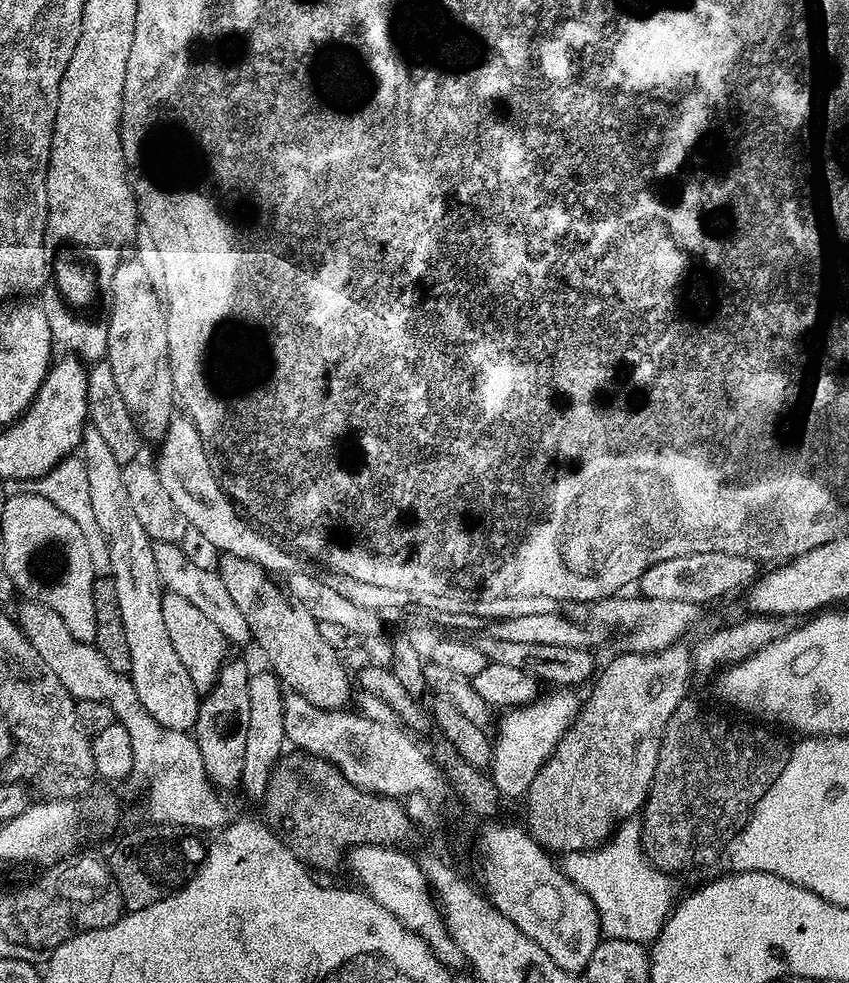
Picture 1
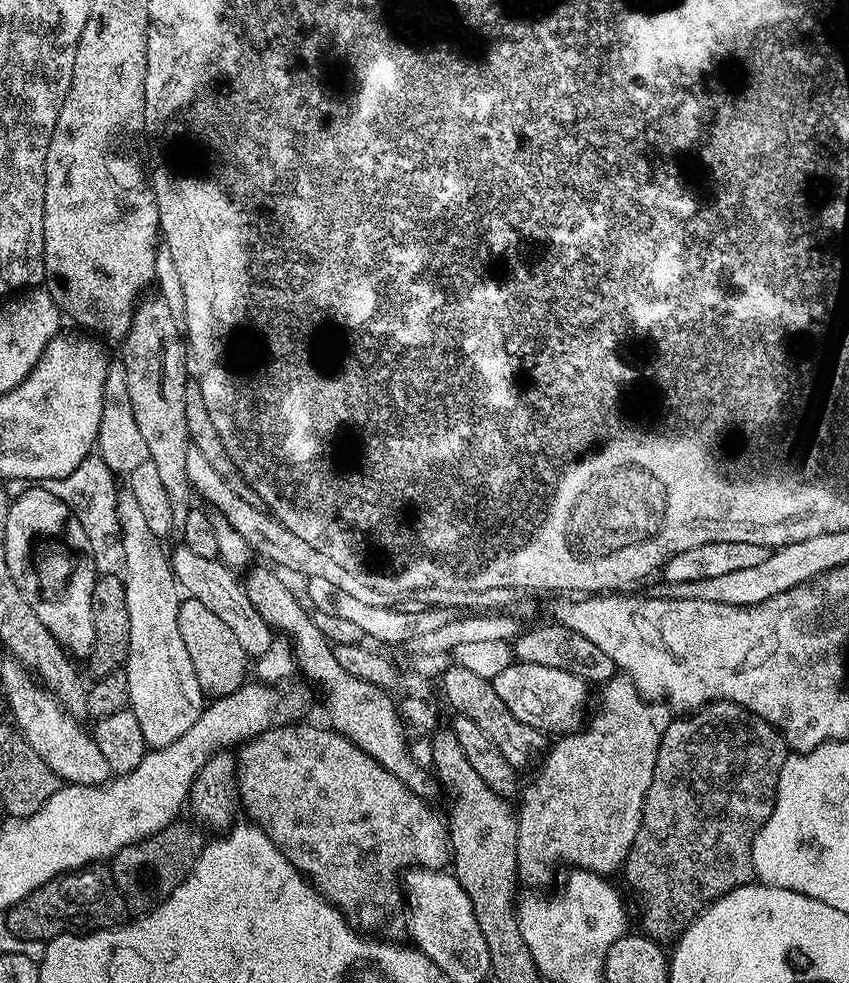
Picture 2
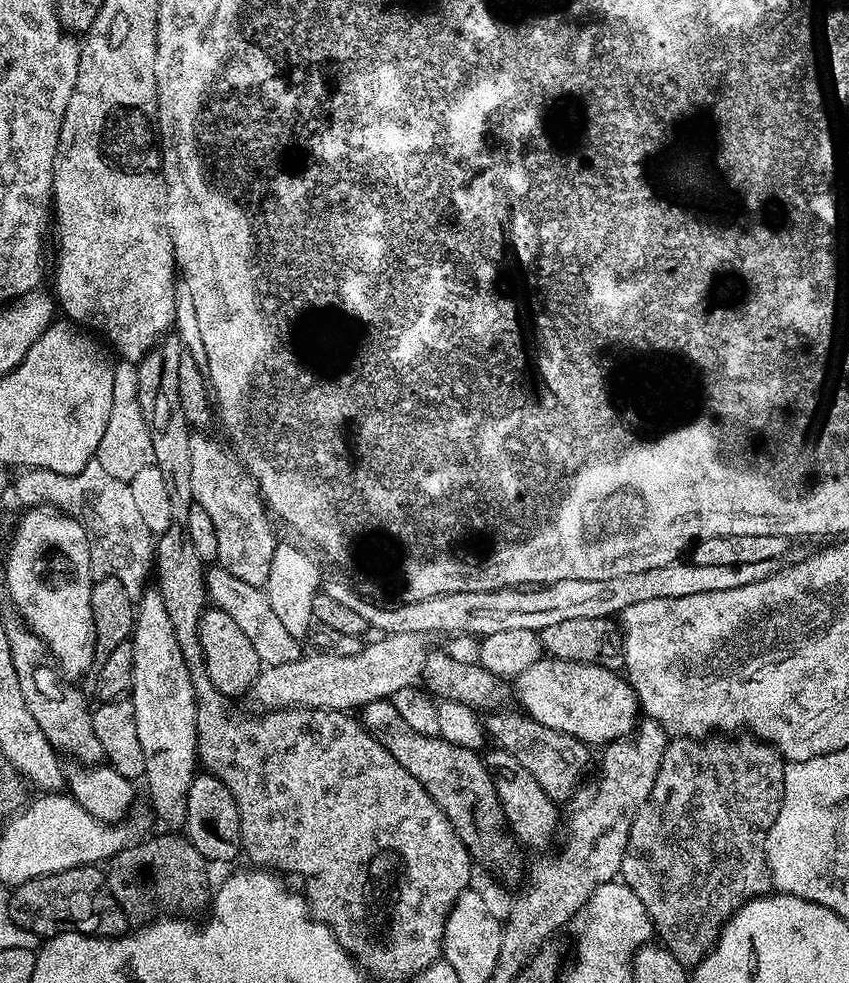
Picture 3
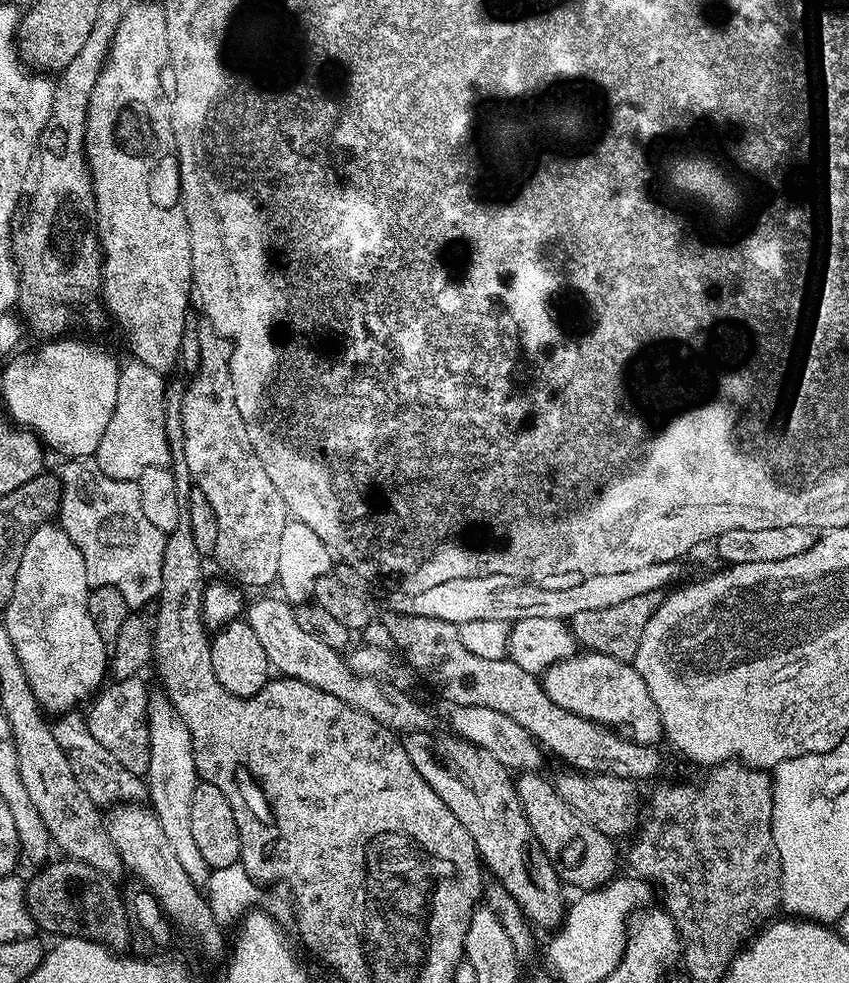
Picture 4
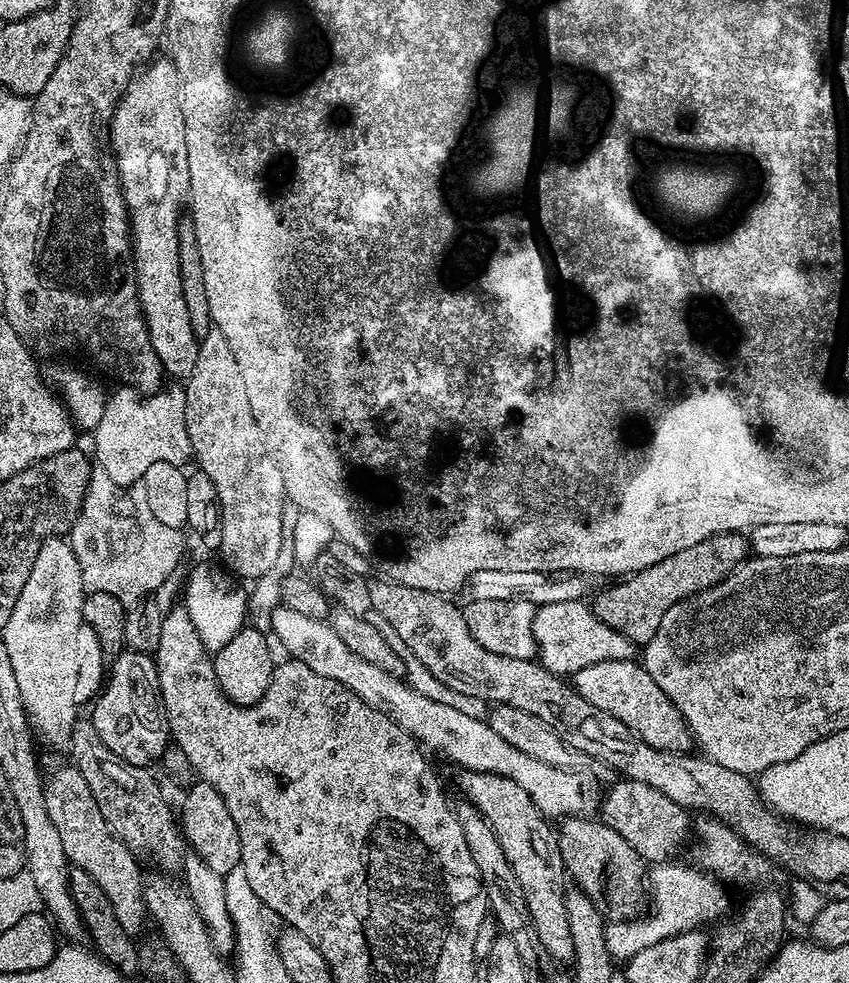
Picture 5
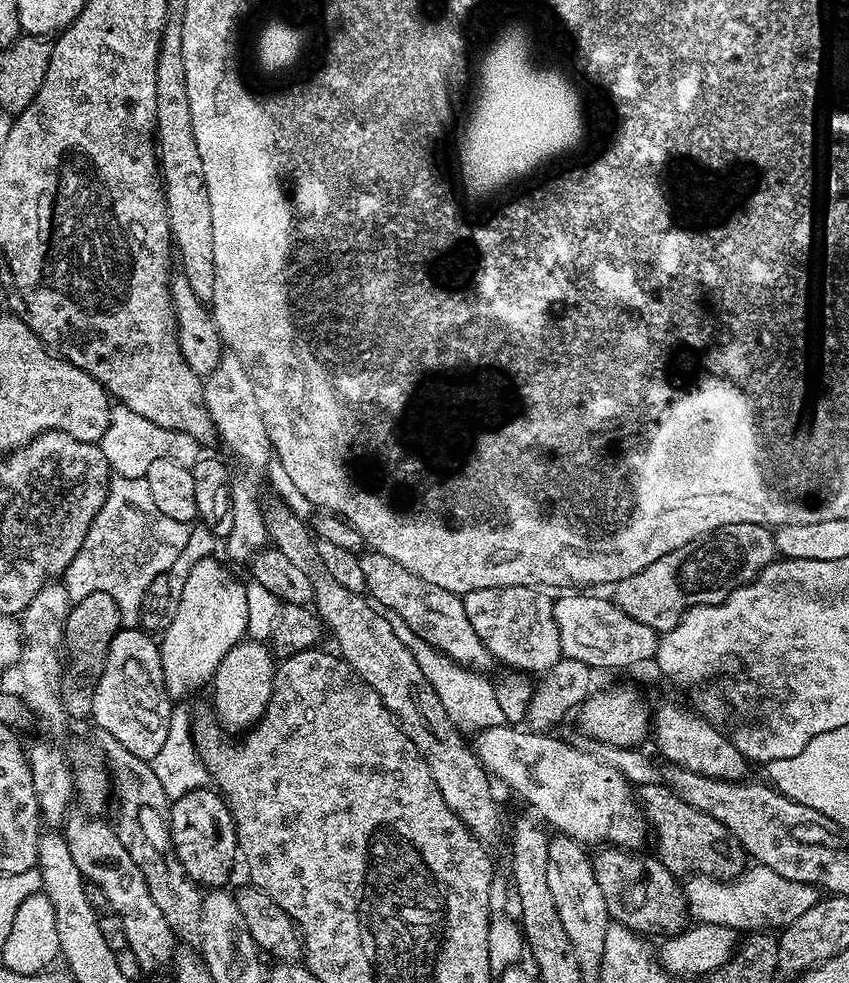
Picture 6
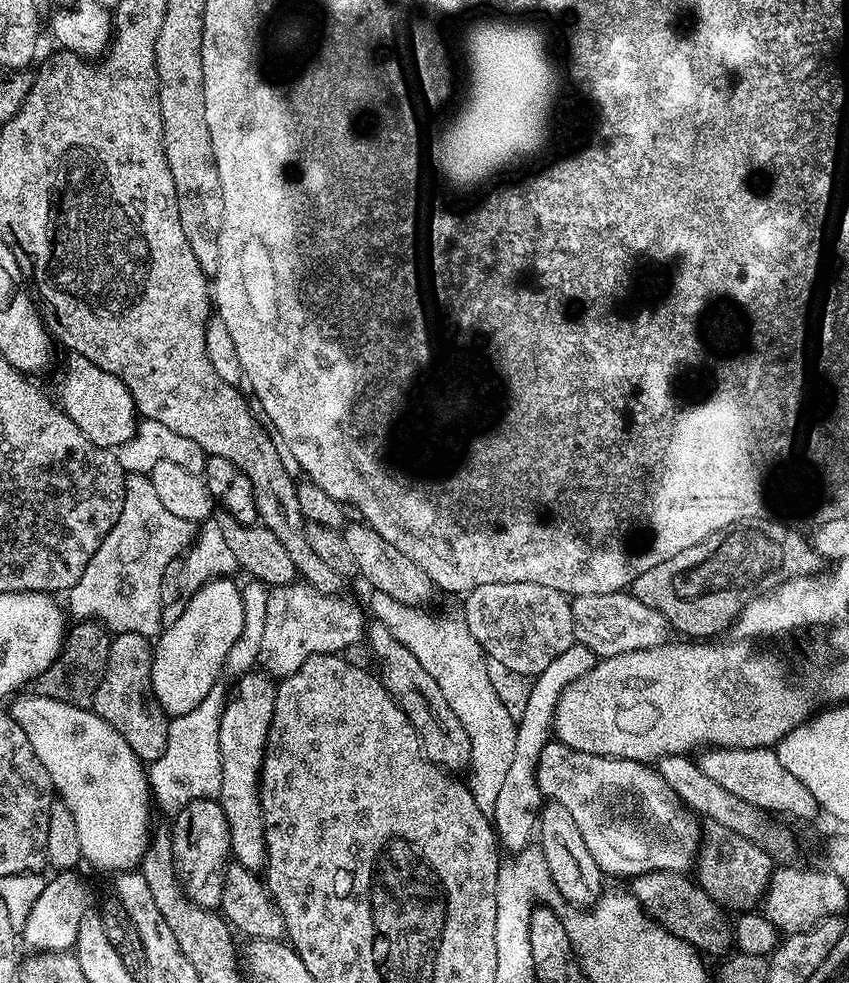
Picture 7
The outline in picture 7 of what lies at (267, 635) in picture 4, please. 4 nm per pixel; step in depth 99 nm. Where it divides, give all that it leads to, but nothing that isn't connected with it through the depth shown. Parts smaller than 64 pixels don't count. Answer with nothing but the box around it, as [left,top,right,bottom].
[536,742,702,878]

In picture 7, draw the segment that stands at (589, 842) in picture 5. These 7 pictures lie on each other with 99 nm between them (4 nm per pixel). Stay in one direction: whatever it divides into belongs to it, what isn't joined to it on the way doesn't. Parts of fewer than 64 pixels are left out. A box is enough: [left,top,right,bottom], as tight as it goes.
[630,870,734,958]

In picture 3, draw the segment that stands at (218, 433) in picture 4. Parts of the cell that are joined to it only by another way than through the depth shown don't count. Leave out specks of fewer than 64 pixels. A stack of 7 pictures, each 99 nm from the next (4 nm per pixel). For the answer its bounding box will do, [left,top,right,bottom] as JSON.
[190,432,278,587]

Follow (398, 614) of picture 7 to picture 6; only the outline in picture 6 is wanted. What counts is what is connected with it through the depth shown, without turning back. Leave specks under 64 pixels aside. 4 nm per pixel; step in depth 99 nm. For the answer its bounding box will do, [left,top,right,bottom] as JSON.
[371,600,505,730]

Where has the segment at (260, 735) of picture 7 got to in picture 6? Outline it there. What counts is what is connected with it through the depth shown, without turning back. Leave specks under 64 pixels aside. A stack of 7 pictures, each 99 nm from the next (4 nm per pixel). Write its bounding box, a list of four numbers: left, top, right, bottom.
[210,638,277,733]

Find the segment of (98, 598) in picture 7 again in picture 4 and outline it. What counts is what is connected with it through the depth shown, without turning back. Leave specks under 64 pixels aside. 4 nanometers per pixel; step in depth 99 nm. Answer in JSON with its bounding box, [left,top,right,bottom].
[58,458,166,610]

